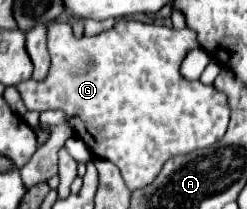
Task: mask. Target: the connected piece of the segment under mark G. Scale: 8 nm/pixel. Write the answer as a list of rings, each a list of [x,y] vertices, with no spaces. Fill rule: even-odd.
[[[55,20],[47,24],[47,40],[51,54],[47,80],[27,80],[17,86],[27,110],[65,110],[75,136],[87,144],[93,156],[113,162],[121,170],[129,190],[147,186],[171,156],[211,146],[223,138],[231,114],[227,94],[215,86],[205,86],[199,80],[187,80],[179,70],[187,52],[199,46],[193,30],[175,30],[163,24],[145,24],[137,20],[117,20],[107,32],[91,38],[75,38],[69,24]]]

